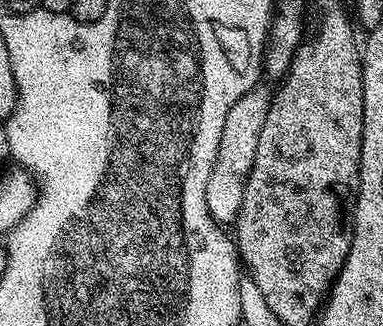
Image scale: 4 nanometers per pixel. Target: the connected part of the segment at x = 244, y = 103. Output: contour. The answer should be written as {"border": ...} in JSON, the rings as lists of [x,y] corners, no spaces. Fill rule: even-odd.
{"border":[[[259,87],[254,89],[248,95],[244,95],[236,101],[235,106],[232,107],[232,111],[228,111],[228,119],[224,119],[224,132],[220,135],[220,147],[216,151],[216,163],[212,167],[212,175],[208,175],[208,187],[204,187],[204,197],[208,203],[208,211],[212,215],[212,219],[218,222],[219,226],[230,227],[238,219],[238,212],[240,211],[240,203],[244,203],[244,187],[248,183],[248,174],[252,171],[252,163],[256,159],[256,147],[260,144],[260,130],[264,127],[264,119],[268,115],[270,110],[270,102],[272,100],[271,94],[267,94],[264,91],[265,88]]]}

